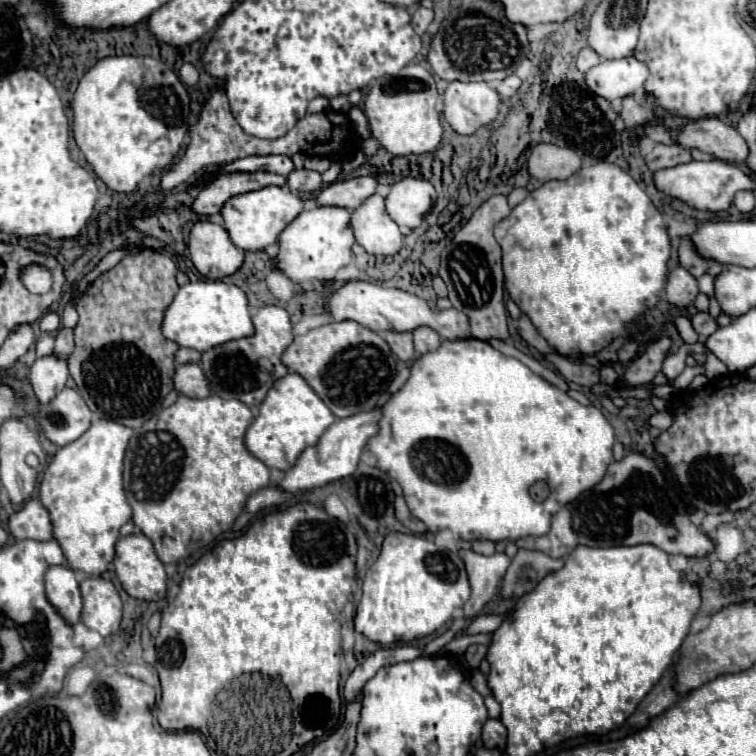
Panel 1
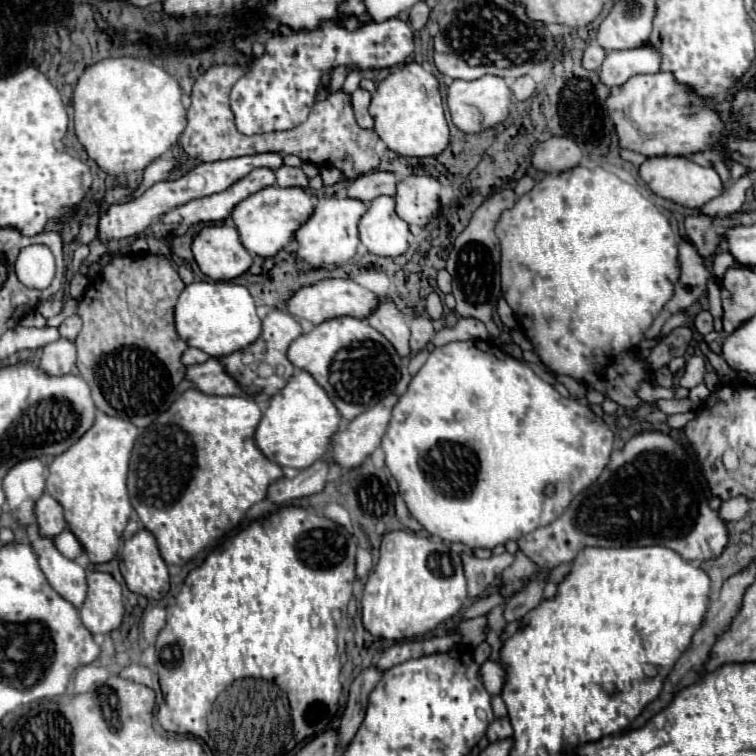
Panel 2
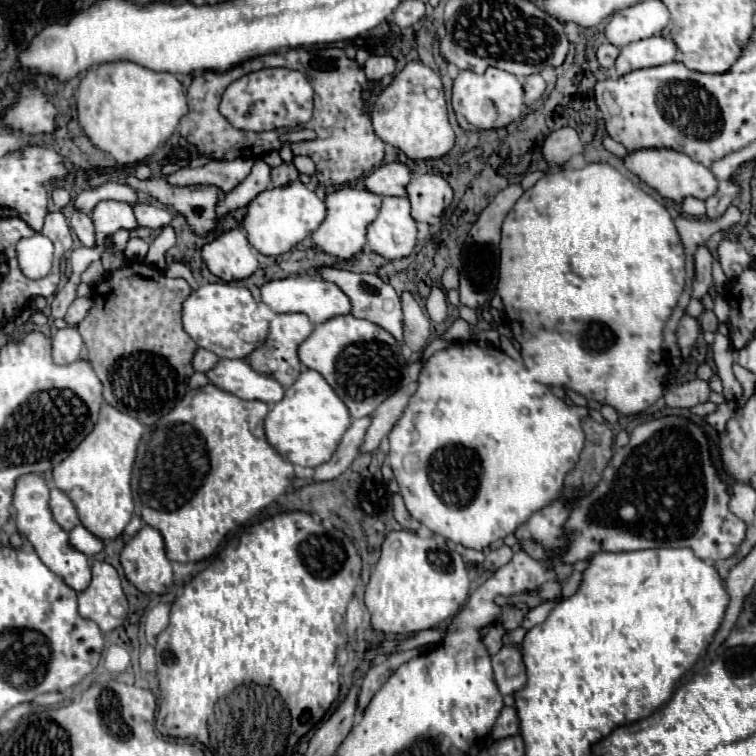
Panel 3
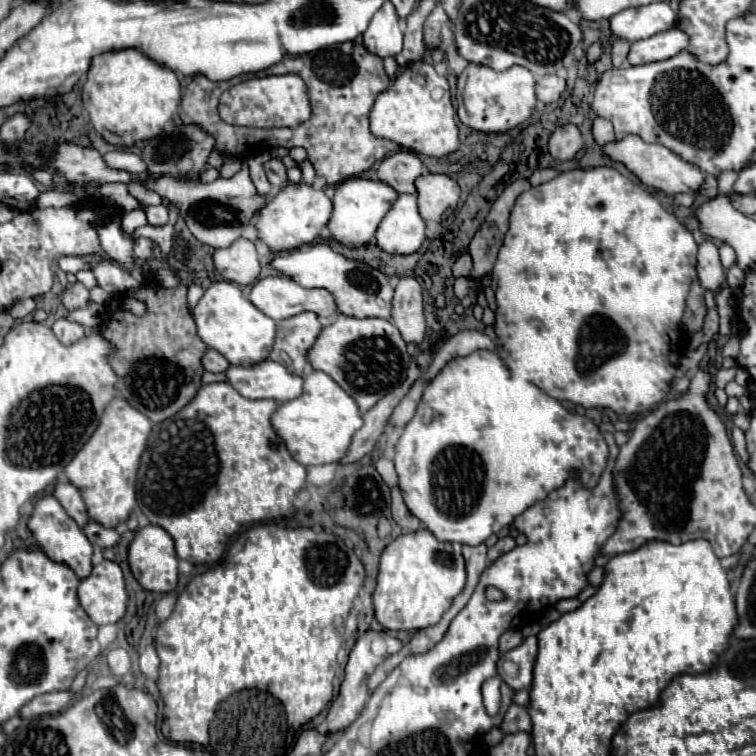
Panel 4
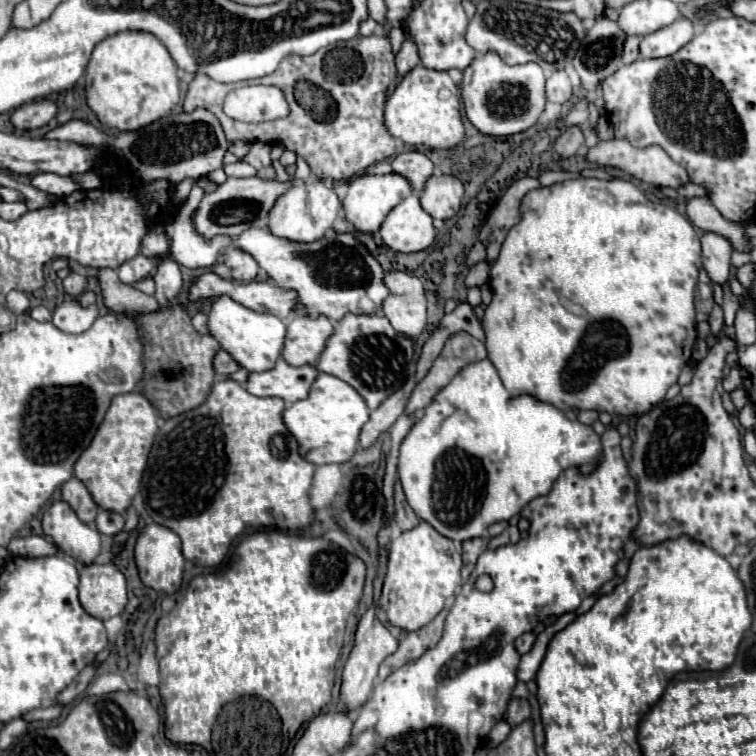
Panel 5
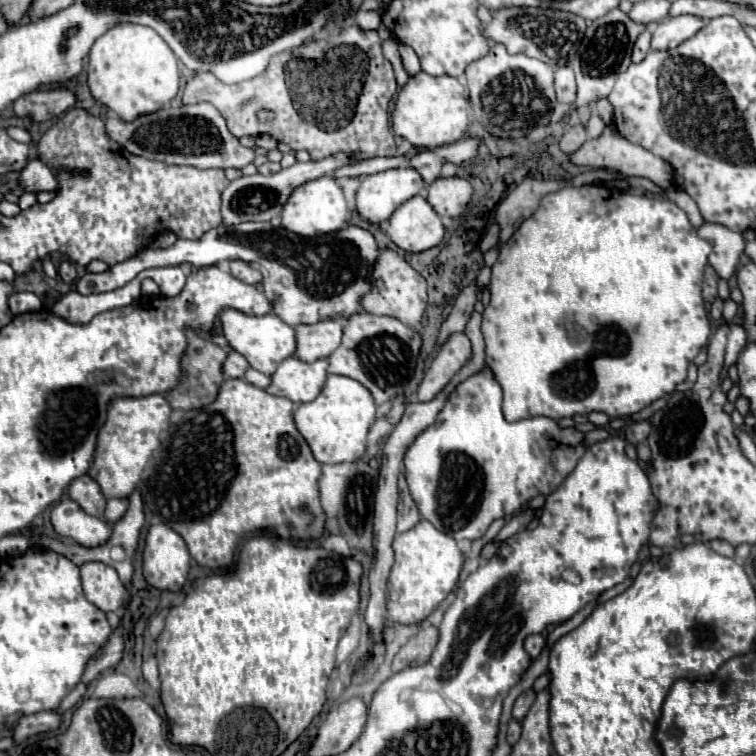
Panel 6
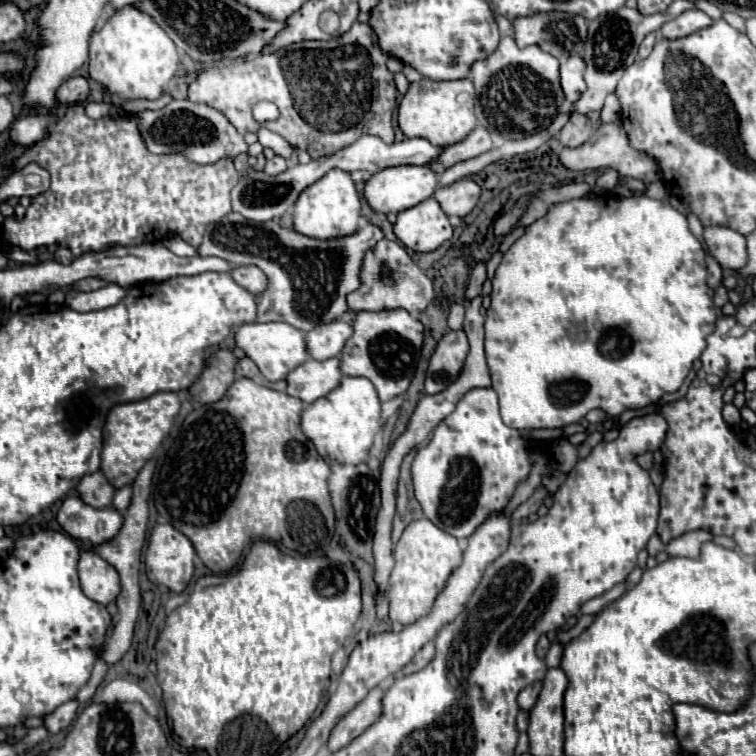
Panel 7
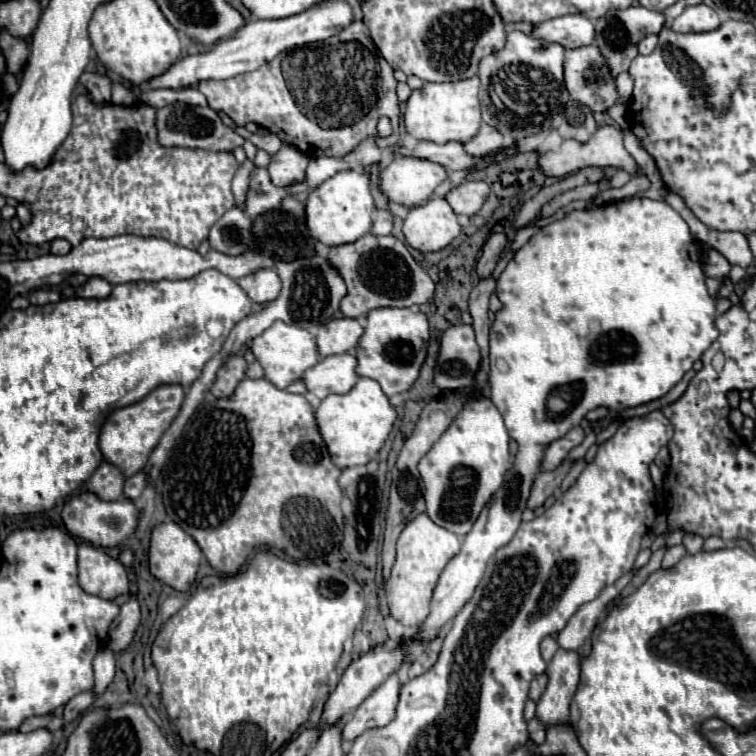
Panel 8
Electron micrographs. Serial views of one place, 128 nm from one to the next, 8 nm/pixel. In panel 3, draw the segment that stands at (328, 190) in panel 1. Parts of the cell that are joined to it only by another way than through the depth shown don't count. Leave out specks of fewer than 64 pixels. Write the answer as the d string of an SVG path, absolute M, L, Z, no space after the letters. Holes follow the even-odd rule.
M390 162L378 166L370 176L366 176L366 190L380 196L406 196L406 184L412 172L404 162Z

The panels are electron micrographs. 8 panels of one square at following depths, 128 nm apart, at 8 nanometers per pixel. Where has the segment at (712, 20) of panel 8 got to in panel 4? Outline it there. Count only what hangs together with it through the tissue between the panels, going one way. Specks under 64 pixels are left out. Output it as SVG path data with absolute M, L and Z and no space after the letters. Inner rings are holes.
M678 26L664 30L652 38L632 42L628 62L630 64L648 64L648 62L658 62L658 60L668 60L676 56L680 50L688 46L690 38L684 30Z

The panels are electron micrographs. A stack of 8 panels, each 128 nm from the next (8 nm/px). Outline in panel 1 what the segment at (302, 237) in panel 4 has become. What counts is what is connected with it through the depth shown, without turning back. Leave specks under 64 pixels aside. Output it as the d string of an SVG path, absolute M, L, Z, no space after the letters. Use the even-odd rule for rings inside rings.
M266 186L262 190L246 192L240 196L230 198L222 208L224 226L230 232L232 242L242 248L244 252L258 252L266 246L274 244L280 236L280 232L304 210L304 200L280 186Z

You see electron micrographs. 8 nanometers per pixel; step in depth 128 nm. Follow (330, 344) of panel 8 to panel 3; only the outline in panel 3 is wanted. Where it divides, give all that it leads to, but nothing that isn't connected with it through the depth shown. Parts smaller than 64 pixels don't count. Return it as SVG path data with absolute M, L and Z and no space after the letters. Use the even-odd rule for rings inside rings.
M276 314L270 322L270 334L260 350L254 350L246 360L256 368L258 372L272 372L284 388L290 388L298 374L302 372L302 362L298 358L298 346L312 334L314 326L306 314Z

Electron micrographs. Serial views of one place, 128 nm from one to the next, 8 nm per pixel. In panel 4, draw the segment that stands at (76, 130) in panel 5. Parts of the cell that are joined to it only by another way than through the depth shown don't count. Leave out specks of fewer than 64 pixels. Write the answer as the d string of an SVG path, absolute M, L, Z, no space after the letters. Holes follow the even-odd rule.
M178 124L170 134L160 134L158 138L146 140L140 146L140 158L146 164L150 180L160 176L180 176L180 178L198 178L208 168L208 158L214 150L214 136L206 134L198 124ZM140 204L138 210L130 210L130 212L122 218L122 230L124 230L124 232L132 234L136 228L140 228L140 226L146 224L146 214L144 214L142 206L144 206L144 204Z

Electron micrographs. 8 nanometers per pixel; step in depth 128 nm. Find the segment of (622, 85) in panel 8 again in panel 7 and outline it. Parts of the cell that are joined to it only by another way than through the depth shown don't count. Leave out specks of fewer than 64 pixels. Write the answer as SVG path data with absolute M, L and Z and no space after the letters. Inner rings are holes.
M612 92L604 102L602 122L616 122L618 116L620 116L620 102L618 102L618 96Z

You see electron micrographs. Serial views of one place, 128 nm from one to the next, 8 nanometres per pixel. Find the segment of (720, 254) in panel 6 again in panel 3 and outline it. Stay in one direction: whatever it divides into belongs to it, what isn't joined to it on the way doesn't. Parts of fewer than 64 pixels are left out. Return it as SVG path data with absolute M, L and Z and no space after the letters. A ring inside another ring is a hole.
M698 246L694 254L696 262L696 286L694 286L694 298L702 298L710 286L712 286L712 254L706 246Z

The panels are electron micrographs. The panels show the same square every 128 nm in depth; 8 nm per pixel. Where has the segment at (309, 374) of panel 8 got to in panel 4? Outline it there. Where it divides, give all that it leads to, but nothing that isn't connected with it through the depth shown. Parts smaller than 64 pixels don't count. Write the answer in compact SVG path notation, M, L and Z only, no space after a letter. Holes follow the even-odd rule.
M266 360L258 366L230 366L228 382L246 398L262 400L270 398L276 402L288 402L302 394L302 376L290 374L282 364L274 360Z

